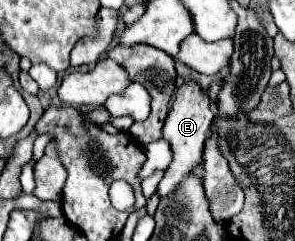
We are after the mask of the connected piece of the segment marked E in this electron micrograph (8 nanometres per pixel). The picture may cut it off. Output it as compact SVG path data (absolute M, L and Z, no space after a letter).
M185 82L177 90L175 102L173 102L173 106L167 114L165 126L163 126L161 138L169 140L169 146L173 146L173 160L157 186L159 196L173 194L179 188L179 184L197 170L197 166L201 164L201 158L203 158L203 146L205 146L205 140L209 138L209 126L211 126L213 118L215 118L215 110L211 106L211 100L199 90L199 86L195 82Z

